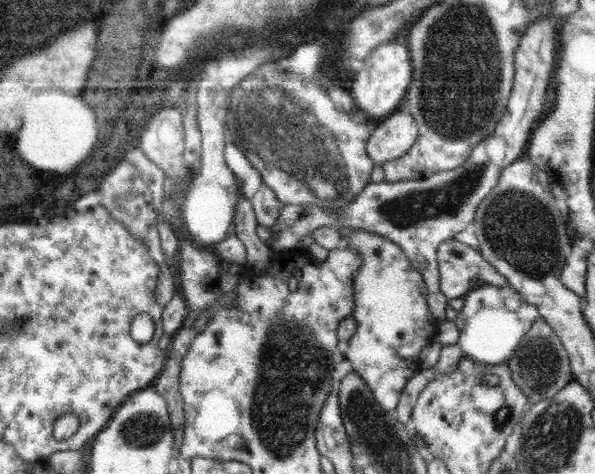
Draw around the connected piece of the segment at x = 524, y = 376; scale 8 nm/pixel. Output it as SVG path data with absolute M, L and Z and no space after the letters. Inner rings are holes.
M537 319L531 329L519 341L519 347L506 362L511 368L511 378L527 395L529 403L535 403L555 397L567 383L574 379L570 366L570 357L565 351L559 336L547 325L543 319Z

